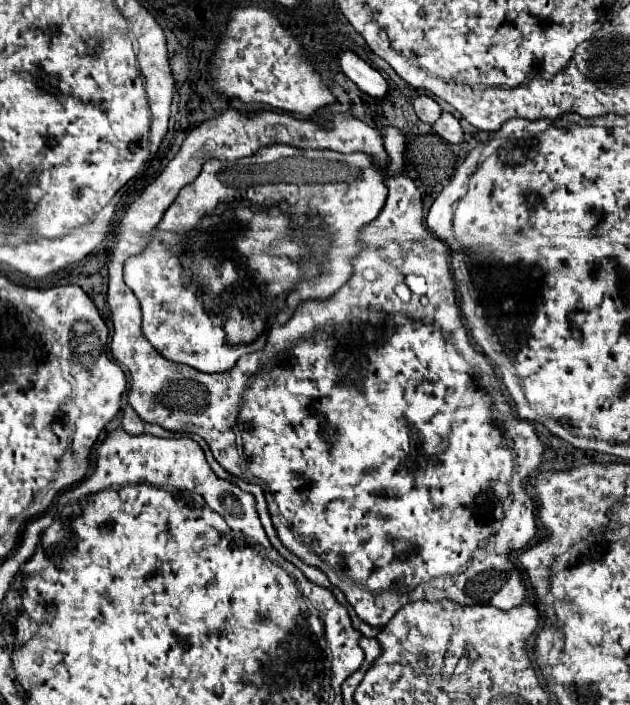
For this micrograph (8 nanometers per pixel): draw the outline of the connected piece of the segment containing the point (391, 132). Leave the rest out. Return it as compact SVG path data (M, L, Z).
M391 126L383 128L383 130L381 130L381 134L383 134L385 150L387 150L389 158L391 158L391 166L389 166L389 172L391 172L391 174L399 174L399 172L403 172L403 152L405 152L405 136L403 136L403 134L399 132L399 130L391 128Z

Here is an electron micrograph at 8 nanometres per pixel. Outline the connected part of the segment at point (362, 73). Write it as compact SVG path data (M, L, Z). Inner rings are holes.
M349 50L341 52L339 64L341 64L343 72L347 74L347 78L353 80L365 94L369 94L377 100L389 98L389 86L387 86L385 78L377 70L373 70L367 62L357 58L353 52L349 52Z

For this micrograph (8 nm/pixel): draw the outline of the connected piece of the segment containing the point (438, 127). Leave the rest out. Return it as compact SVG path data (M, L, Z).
M445 112L445 114L433 124L433 128L435 128L435 132L437 132L445 142L449 142L449 144L459 144L459 142L463 142L463 130L461 130L461 126L459 126L459 120L457 120L453 114L449 114L449 112Z

